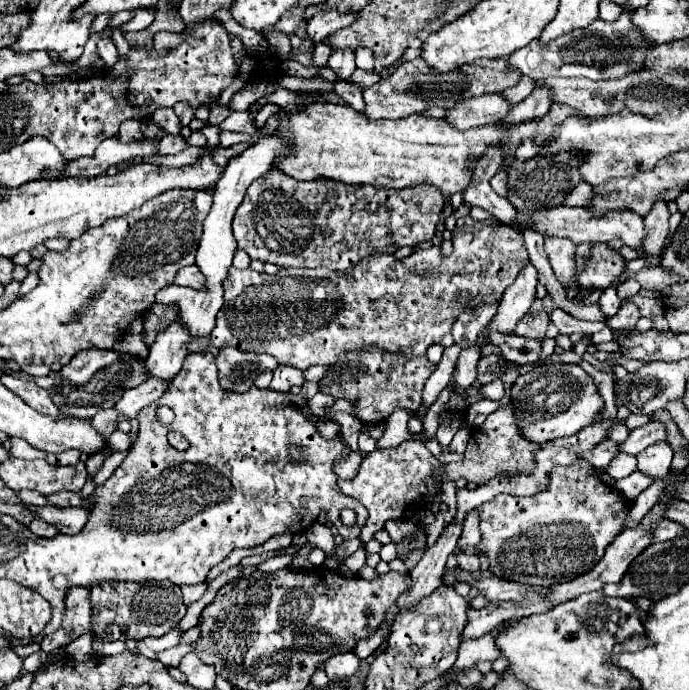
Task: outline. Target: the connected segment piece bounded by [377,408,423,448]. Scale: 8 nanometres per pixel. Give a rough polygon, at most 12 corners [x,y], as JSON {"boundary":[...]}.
{"boundary":[[397,408],[387,418],[385,434],[379,448],[399,446],[406,440],[421,440],[411,434],[407,422],[413,410]]}

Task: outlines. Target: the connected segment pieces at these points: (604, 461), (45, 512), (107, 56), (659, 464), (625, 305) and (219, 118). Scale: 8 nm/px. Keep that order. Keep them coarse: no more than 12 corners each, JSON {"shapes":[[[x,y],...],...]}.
{"shapes":[[[611,438],[599,442],[583,458],[605,470],[617,454],[619,444]],[[27,504],[35,518],[63,534],[79,534],[89,510]],[[111,38],[97,42],[103,68],[111,70],[119,62]],[[653,444],[637,456],[637,470],[651,478],[669,472],[673,450]],[[622,301],[607,323],[613,330],[631,328],[641,314],[630,301]],[[211,104],[209,124],[219,124],[229,116],[229,104]]]}

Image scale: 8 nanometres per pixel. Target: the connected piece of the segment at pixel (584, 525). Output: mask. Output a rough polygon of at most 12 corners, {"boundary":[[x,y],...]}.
{"boundary":[[589,462],[481,504],[489,570],[553,586],[589,572],[629,504]]}

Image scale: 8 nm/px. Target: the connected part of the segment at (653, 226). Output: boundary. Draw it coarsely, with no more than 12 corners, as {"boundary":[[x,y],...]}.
{"boundary":[[657,200],[645,216],[645,254],[657,266],[669,234],[669,208]]}

